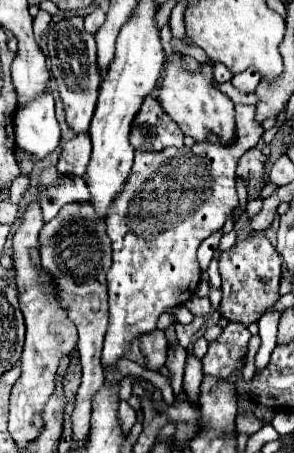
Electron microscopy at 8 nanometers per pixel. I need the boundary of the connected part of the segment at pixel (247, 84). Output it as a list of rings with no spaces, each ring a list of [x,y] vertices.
[[[248,69],[248,71],[242,71],[238,75],[234,75],[232,79],[232,85],[244,93],[252,93],[256,89],[256,85],[260,83],[260,73],[256,69]]]

